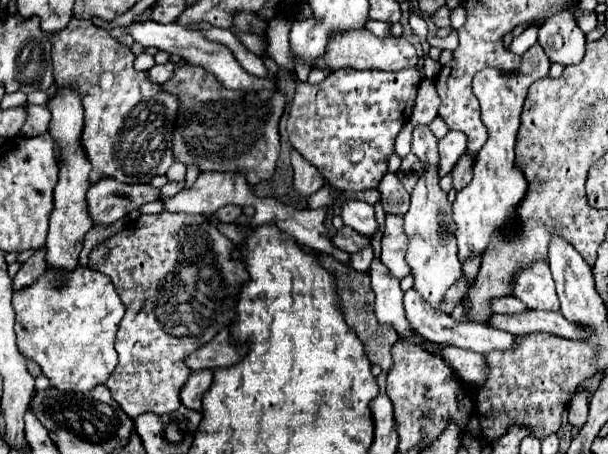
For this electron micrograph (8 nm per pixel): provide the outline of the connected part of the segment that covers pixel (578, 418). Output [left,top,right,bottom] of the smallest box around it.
[569,390,589,428]

